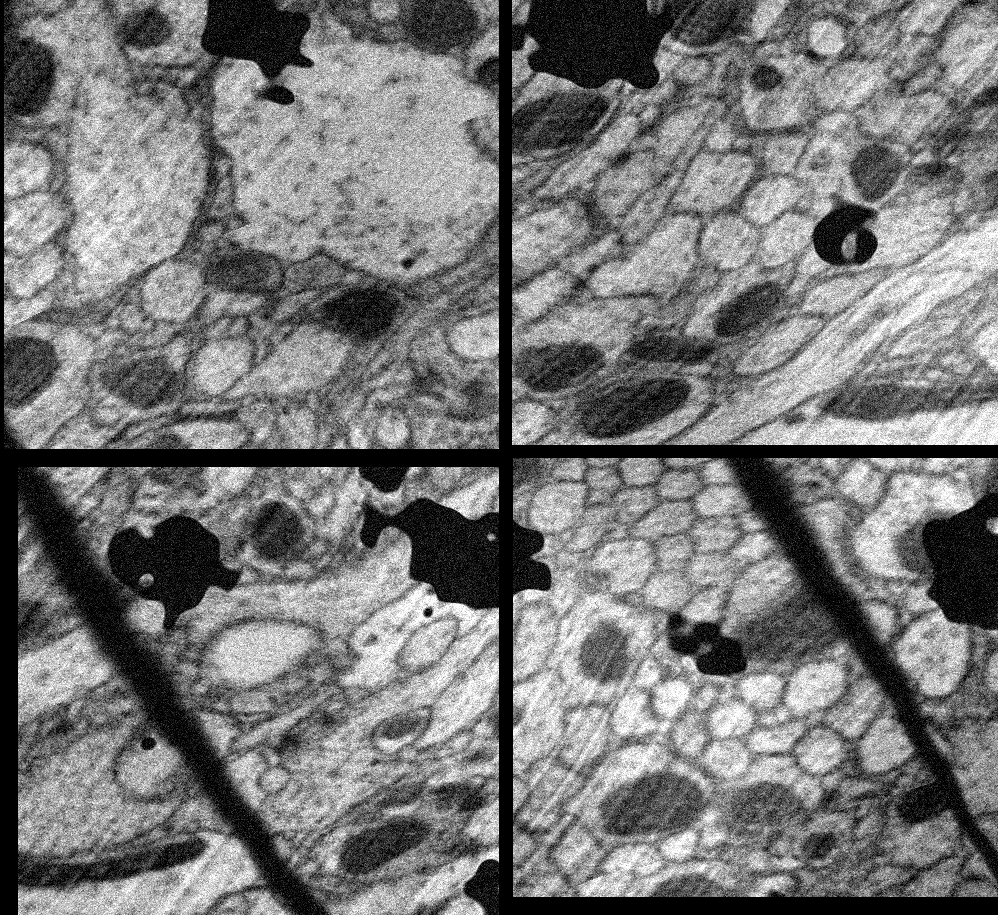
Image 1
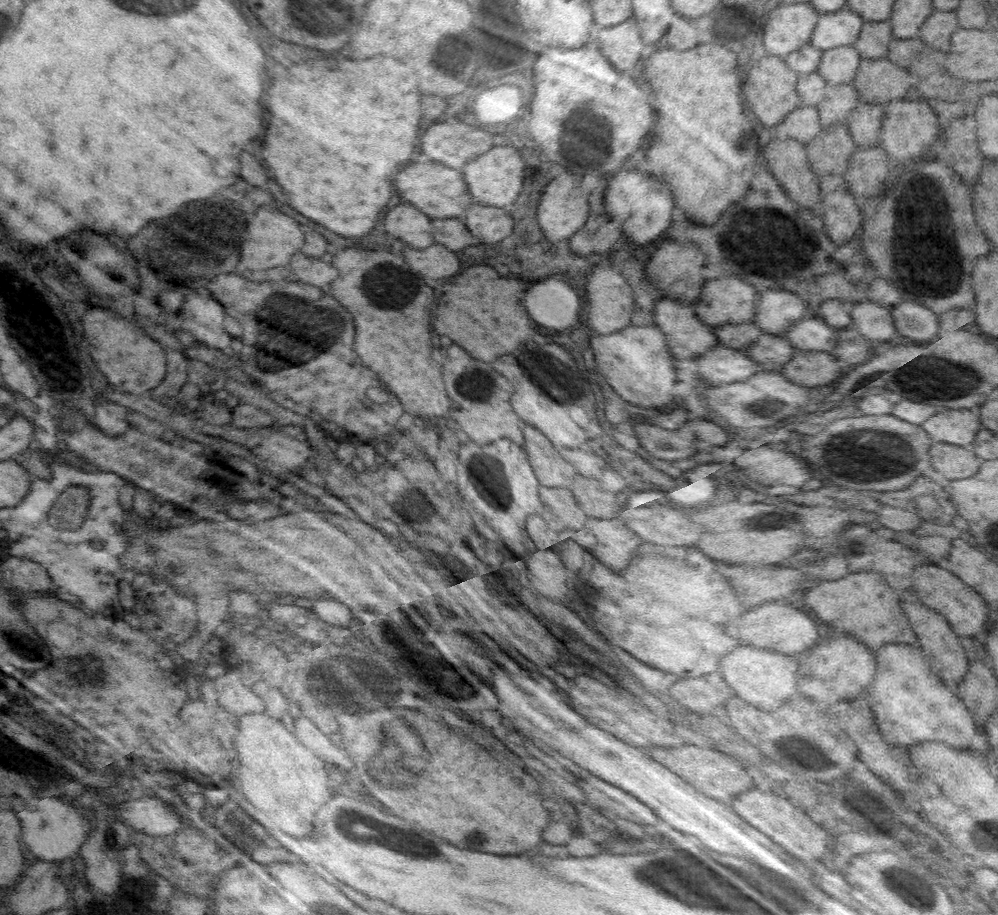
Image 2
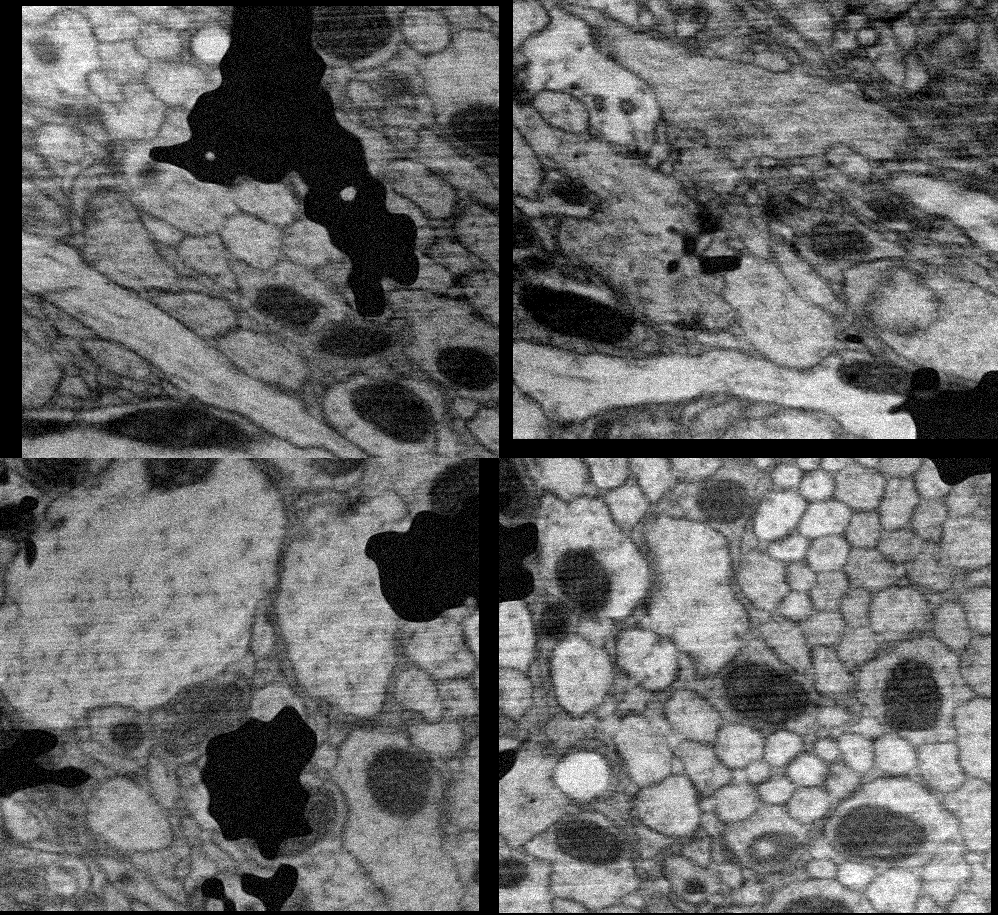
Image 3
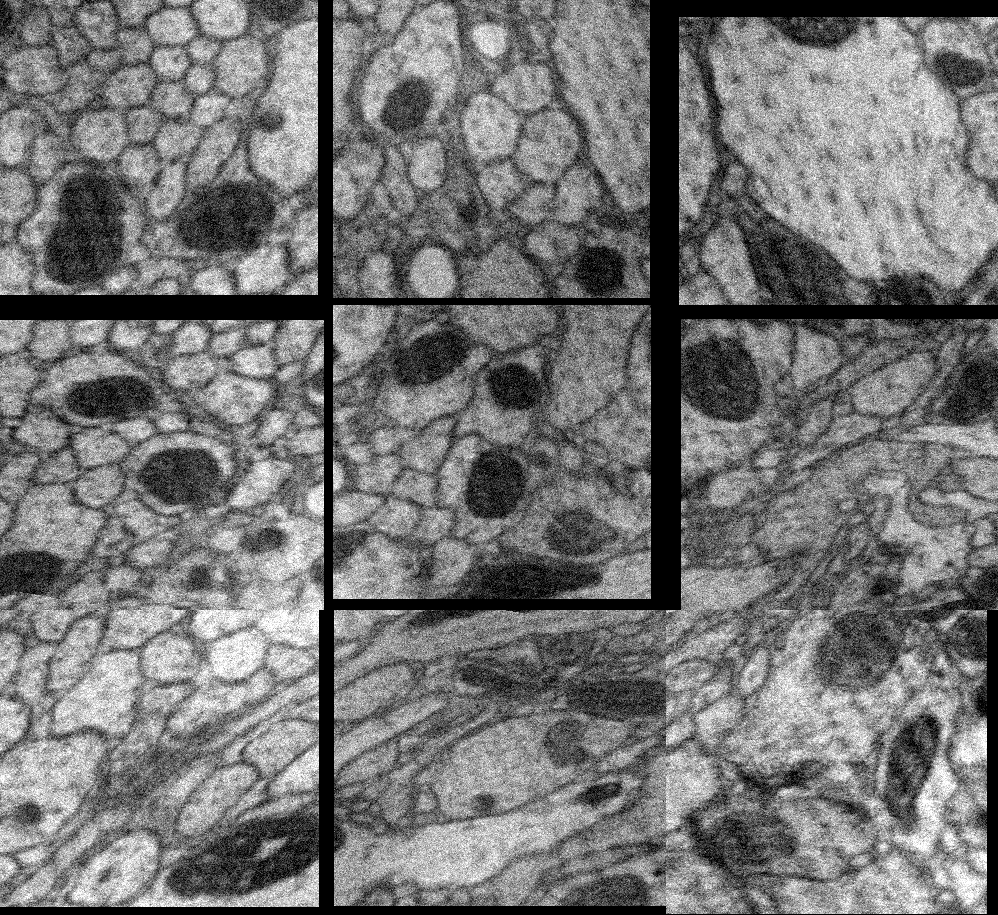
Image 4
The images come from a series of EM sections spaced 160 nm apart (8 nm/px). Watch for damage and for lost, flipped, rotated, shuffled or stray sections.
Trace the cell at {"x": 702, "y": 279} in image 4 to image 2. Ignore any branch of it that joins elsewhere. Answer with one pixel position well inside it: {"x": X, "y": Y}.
{"x": 311, "y": 271}

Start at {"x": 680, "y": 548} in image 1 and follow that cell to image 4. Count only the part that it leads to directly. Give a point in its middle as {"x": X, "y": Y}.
{"x": 143, "y": 123}

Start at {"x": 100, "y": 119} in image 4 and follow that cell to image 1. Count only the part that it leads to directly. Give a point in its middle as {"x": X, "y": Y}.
{"x": 621, "y": 564}

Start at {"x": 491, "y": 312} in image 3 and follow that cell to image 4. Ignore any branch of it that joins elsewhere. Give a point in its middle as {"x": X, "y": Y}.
{"x": 7, "y": 720}

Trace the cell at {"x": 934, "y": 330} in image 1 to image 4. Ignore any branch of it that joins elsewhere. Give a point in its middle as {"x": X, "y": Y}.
{"x": 383, "y": 759}

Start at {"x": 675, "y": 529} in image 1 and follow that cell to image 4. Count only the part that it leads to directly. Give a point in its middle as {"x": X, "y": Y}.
{"x": 126, "y": 87}

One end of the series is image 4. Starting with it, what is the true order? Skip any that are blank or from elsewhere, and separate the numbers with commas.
4, 2, 3, 1

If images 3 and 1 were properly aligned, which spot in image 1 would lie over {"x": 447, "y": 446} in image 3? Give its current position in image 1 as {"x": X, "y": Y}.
{"x": 569, "y": 435}

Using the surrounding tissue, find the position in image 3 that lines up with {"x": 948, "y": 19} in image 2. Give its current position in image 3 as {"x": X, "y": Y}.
{"x": 943, "y": 505}

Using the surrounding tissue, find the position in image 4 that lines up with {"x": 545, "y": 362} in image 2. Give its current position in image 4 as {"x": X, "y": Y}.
{"x": 438, "y": 349}

